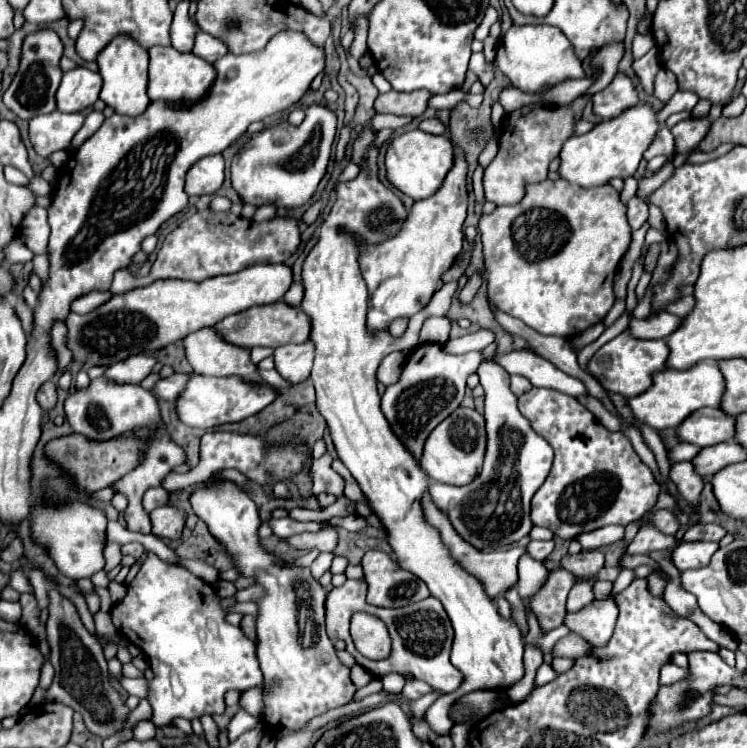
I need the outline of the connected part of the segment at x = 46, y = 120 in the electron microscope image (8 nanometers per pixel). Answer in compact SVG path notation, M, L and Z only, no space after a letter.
M55 110L53 114L37 116L29 120L29 140L41 158L49 158L57 150L67 150L73 136L81 130L85 114L65 114Z

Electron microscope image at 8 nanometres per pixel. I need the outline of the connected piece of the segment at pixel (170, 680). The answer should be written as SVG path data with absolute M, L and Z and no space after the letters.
M149 552L139 574L129 584L127 596L111 608L111 620L117 632L121 632L127 642L143 650L151 670L155 672L155 678L149 682L147 698L153 706L153 722L171 722L173 718L195 720L205 714L223 714L226 708L223 694L227 690L245 692L247 688L263 684L263 674L257 662L253 640L249 640L239 626L225 620L231 604L235 604L233 596L221 598L213 586L193 576L189 570L167 564L153 552Z

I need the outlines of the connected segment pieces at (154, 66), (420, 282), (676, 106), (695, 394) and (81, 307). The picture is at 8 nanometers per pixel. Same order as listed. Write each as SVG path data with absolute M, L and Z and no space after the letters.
M153 46L149 50L149 98L151 100L189 100L199 102L209 92L215 80L213 64L195 54L177 52L173 46Z
M457 150L455 164L447 174L443 186L425 200L417 200L409 210L401 232L377 246L365 246L361 250L361 270L371 294L371 306L367 314L369 332L389 330L395 318L409 318L421 312L431 296L443 286L441 276L451 268L457 254L463 248L463 222L467 214L467 188L465 188L467 164L463 152Z
M679 90L669 100L669 104L659 111L659 122L665 122L669 116L676 112L693 110L693 106L697 104L697 100L699 100L699 96L695 92L691 92L691 90Z
M713 360L699 362L691 370L665 370L653 376L653 386L643 392L641 396L629 398L627 404L631 406L637 420L649 424L655 430L665 428L677 428L689 414L693 414L699 408L713 406L719 408L725 394L725 378Z
M89 292L83 298L73 302L73 312L77 312L77 314L89 314L95 308L103 306L105 302L109 302L111 296L113 296L111 292Z

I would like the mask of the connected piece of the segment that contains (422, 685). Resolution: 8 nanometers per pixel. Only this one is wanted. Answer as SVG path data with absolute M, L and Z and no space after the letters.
M413 680L413 682L407 682L405 688L403 688L403 694L411 700L417 700L426 693L434 691L427 683L420 680Z

